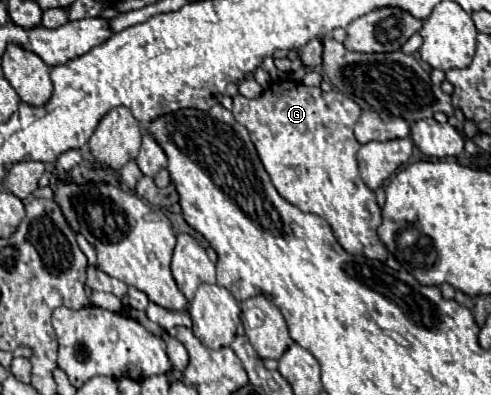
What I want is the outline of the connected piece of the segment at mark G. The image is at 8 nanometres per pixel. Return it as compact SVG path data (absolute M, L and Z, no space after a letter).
M287 79L271 83L257 99L235 95L231 113L237 123L247 127L251 141L259 153L259 159L283 199L287 199L301 211L317 213L319 217L323 217L331 225L337 243L345 251L379 261L387 259L389 253L377 237L377 227L381 225L381 209L375 201L375 193L363 183L357 169L359 143L353 135L353 127L361 115L361 107L353 99L345 97L337 89L325 93L319 87L307 87L303 83Z

